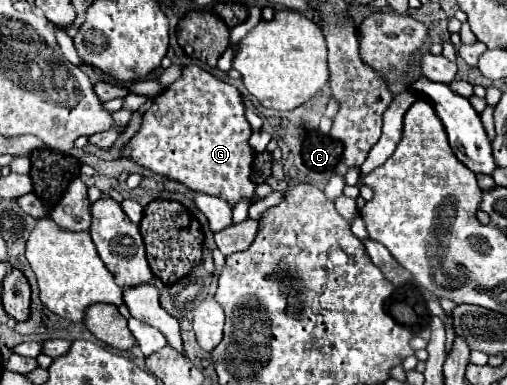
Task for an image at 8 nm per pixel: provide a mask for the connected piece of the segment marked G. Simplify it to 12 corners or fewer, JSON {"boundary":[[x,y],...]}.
{"boundary":[[196,64],[124,156],[234,206],[254,152],[232,84]]}

